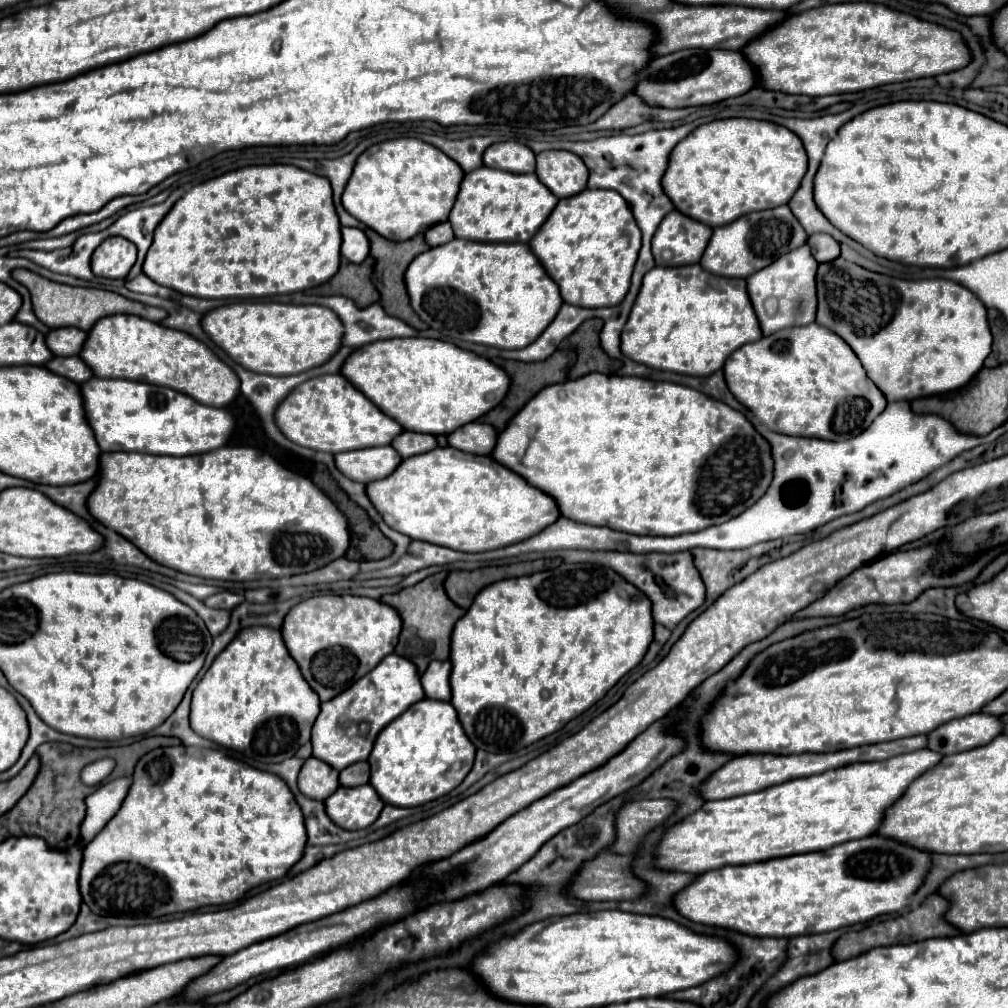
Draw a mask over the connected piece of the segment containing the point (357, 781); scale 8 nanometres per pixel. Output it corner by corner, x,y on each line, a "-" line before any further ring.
356,762
340,772
340,784
342,786
362,786
370,780
370,768
368,762

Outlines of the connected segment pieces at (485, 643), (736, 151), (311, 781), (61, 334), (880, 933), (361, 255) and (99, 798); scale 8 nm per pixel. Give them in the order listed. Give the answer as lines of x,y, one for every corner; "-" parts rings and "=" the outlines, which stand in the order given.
562,564
556,570
546,570
546,572
536,572
530,576
522,578
508,578
500,580
496,584
486,586
476,594
472,606
468,612
456,622
454,632
452,632
452,650
450,650
450,662
452,662
452,672
450,672
450,686
452,686
452,706
458,712
458,720
470,738
470,742
488,752
518,752
520,748
526,748
548,734
558,732
564,728
572,718
580,716
584,710
594,706
626,672
630,672
646,654
650,642
652,642
652,614
650,614
650,600
632,584
628,584
622,576
618,576
610,568
602,566
592,566
592,564
=
726,118
698,126
672,150
662,186
676,210
716,228
744,214
788,204
806,168
804,144
792,130
764,120
=
308,758
298,776
298,788
304,796
326,800
338,788
338,772
318,758
=
56,328
46,336
46,344
56,356
76,356
80,354
86,338
88,334
80,328
=
932,894
922,902
922,906
918,906
916,910
912,910
906,916
898,916
894,920
866,926
858,932
848,932
848,934
840,936
838,942
834,944
834,958
836,960
850,960
850,958
856,958
876,946
892,946
892,944
904,944
904,942
920,942
920,940
928,940
928,938
956,936
956,934
960,934
960,930
956,926
952,926
950,922
946,922
946,918
944,918
946,910
948,910
946,898
942,894
=
342,228
342,256
354,264
362,264
370,254
370,242
358,228
=
118,778
102,784
86,798
86,816
82,820
82,840
88,844
122,806
130,788
130,778

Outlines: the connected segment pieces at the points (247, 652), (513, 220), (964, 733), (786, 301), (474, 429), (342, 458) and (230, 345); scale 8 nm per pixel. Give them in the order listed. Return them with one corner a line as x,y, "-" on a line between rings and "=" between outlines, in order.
252,626
242,630
212,662
198,682
190,726
228,750
244,752
248,760
270,764
284,762
310,740
310,728
320,712
320,700
304,682
298,664
288,654
278,630
=
480,166
464,176
448,220
456,238
476,242
530,242
554,210
556,202
558,198
536,178
536,174
512,174
=
976,712
954,722
946,722
928,734
928,748
942,754
958,754
992,742
1002,734
1002,722
994,714
=
800,246
800,250
792,250
784,254
784,258
778,258
776,262
772,262
772,266
766,266
764,270
758,270
750,278
746,278
748,296
750,296
752,308
758,316
764,336
770,336
788,326
804,326
804,324
814,322
816,268
818,268
818,262
810,254
810,248
=
472,422
468,426
462,426
454,434
448,436
448,442
452,448
458,448
462,452
470,454
492,454
496,446
496,430
490,424
484,422
=
392,446
340,452
334,458
336,458
338,470
344,476
362,484
388,478
402,462
400,454
=
240,302
210,310
202,318
204,332
238,364
252,372
290,376
326,364
342,346
342,322
332,310
316,304

